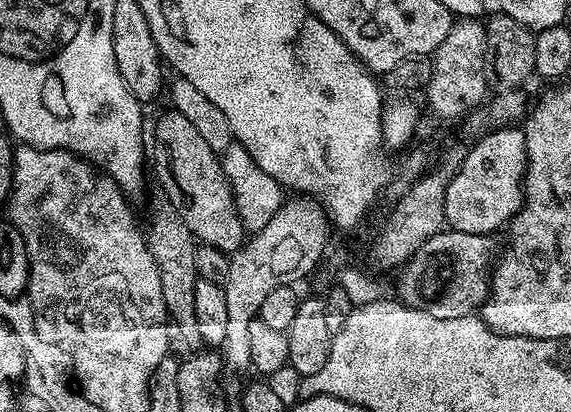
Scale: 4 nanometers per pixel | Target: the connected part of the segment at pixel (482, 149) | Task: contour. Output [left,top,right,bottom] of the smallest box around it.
[444,127,526,234]

